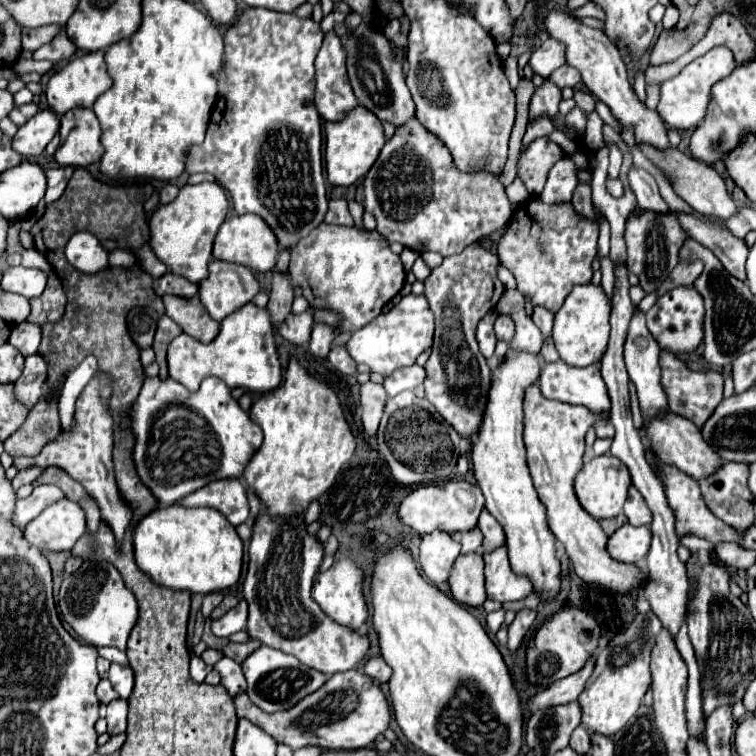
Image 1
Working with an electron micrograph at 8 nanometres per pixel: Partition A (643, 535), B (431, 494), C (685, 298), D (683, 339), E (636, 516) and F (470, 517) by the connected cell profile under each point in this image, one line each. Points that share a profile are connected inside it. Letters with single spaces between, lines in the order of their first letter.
A
B F
C D
E

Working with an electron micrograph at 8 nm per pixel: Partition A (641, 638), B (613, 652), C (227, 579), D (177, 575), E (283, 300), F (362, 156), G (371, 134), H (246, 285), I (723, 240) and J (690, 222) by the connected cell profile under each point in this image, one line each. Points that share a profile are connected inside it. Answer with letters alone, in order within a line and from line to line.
A B
C D
E
F G
H
I J

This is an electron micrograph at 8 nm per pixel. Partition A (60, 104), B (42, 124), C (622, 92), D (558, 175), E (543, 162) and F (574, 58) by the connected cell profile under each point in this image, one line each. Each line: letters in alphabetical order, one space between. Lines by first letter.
A
B
C F
D
E

